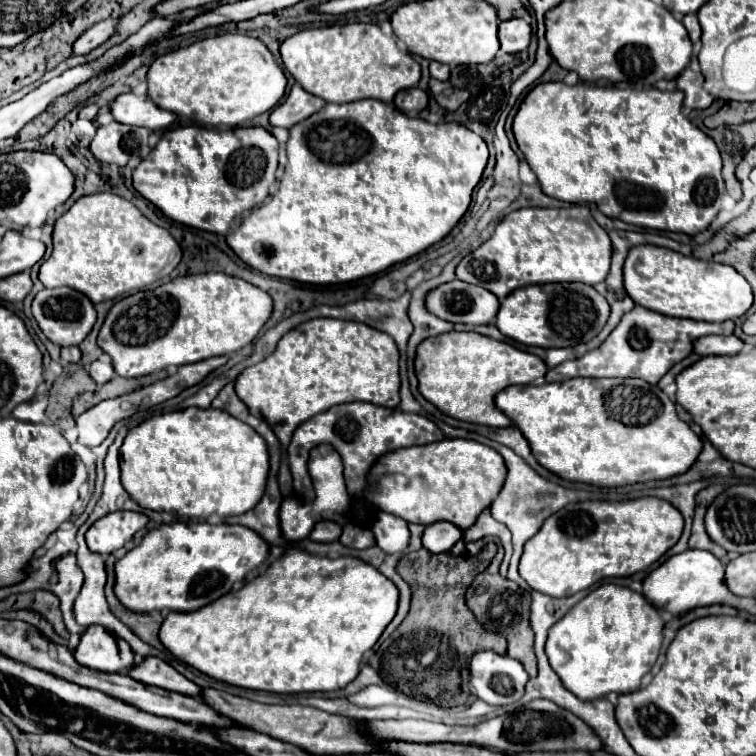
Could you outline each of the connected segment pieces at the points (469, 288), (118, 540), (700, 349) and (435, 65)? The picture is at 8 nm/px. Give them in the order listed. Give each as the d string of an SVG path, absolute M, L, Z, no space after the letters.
M455 279L439 285L435 291L429 291L427 309L443 321L487 325L497 315L499 299L483 287Z
M115 511L99 521L95 521L89 531L85 533L87 547L95 553L109 555L115 549L121 549L127 541L133 539L133 535L141 529L145 529L149 523L149 517L135 511Z
M707 335L695 341L697 355L737 355L743 349L743 341L735 335L721 337L721 335Z
M431 61L429 71L431 71L431 77L435 77L439 81L447 81L449 79L449 73L451 73L451 69L447 65L439 63L439 61Z

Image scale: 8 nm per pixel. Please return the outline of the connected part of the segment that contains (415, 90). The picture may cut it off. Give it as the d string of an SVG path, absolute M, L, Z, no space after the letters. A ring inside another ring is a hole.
M411 87L411 89L407 89L407 91L399 91L399 93L395 95L395 99L393 99L395 107L397 107L399 111L403 111L403 113L423 111L423 109L427 107L427 101L429 101L427 93L421 91L419 87Z

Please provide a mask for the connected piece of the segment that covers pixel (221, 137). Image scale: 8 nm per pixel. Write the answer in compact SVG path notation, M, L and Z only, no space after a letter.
M197 125L177 127L169 129L149 157L137 165L133 171L133 187L175 223L225 235L237 215L249 211L269 195L269 187L277 173L277 155L279 143L265 127L235 127L229 131L205 129Z

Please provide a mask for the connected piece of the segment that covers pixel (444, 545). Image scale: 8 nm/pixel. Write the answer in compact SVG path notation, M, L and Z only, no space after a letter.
M441 521L441 523L433 523L429 527L425 527L425 533L423 533L423 547L429 551L429 553L443 553L443 551L449 551L459 539L463 537L463 533L447 523L447 521Z

